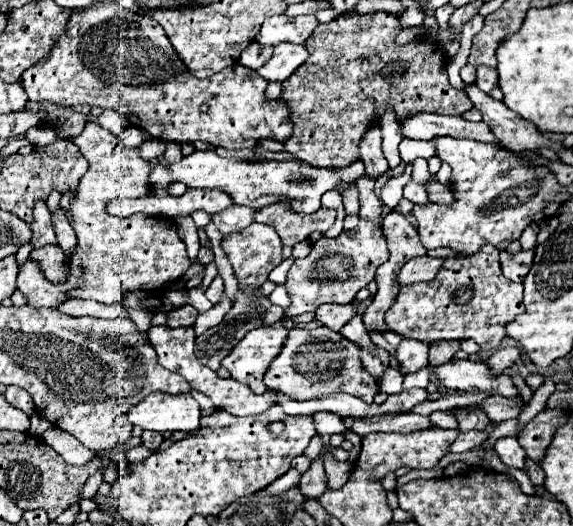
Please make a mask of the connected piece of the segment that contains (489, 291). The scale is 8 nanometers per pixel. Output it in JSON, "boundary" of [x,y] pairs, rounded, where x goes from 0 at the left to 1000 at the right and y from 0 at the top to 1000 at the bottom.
{"boundary":[[[843,466],[822,489],[777,489],[756,534],[703,542],[672,610],[682,629],[710,644],[738,652],[825,644],[843,667],[864,667],[881,641],[881,618],[913,591],[913,542],[881,530],[867,473]]]}

